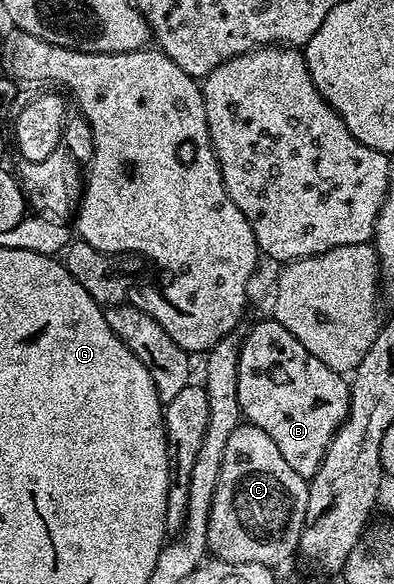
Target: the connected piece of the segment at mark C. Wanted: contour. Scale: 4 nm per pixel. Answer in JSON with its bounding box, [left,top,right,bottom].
[207,422,309,566]

